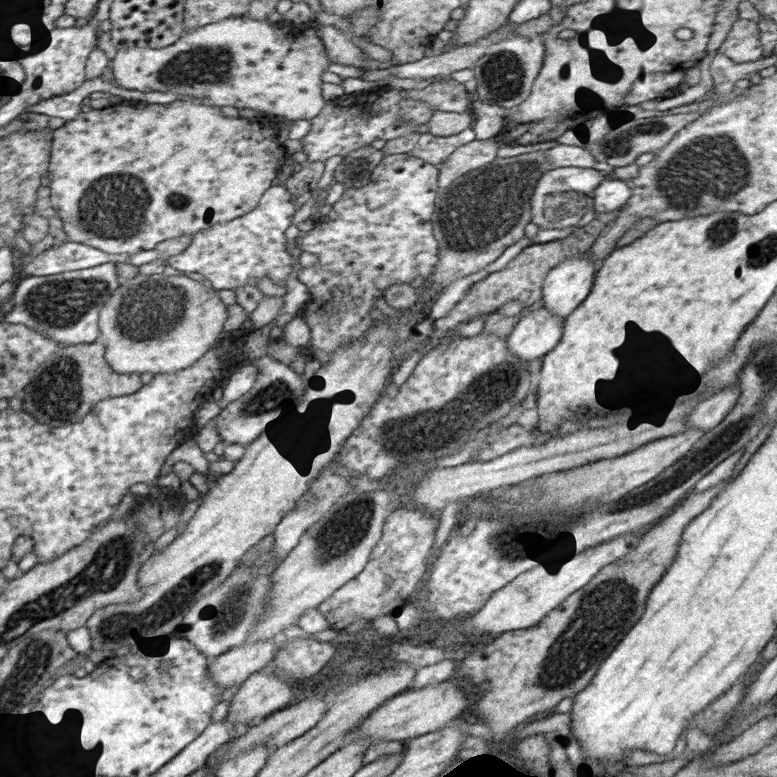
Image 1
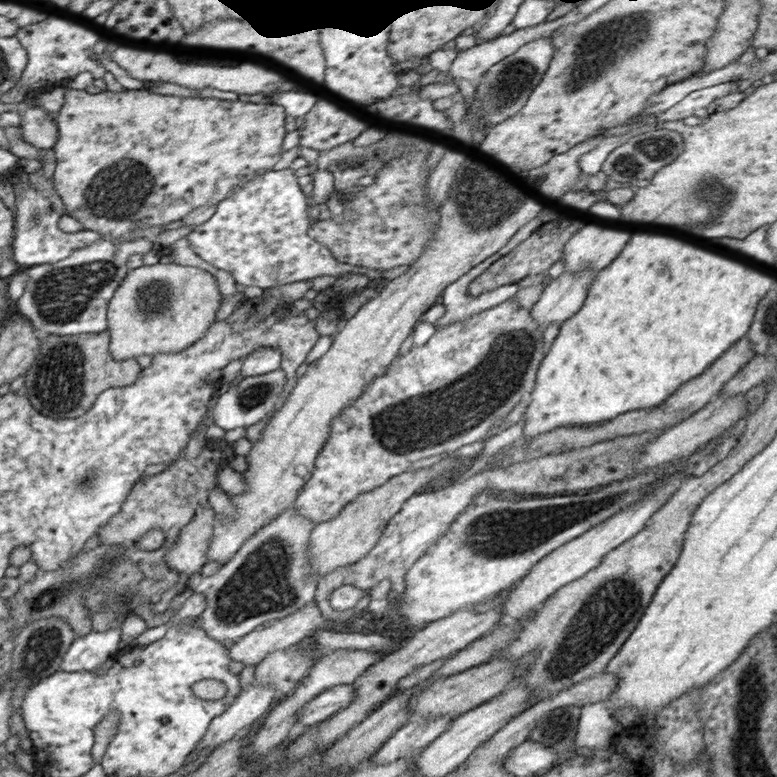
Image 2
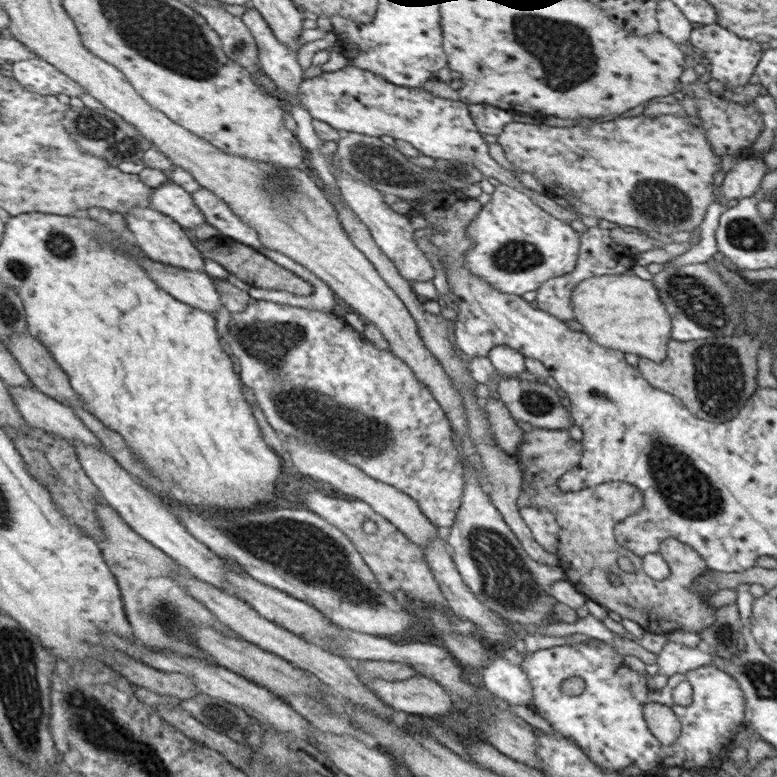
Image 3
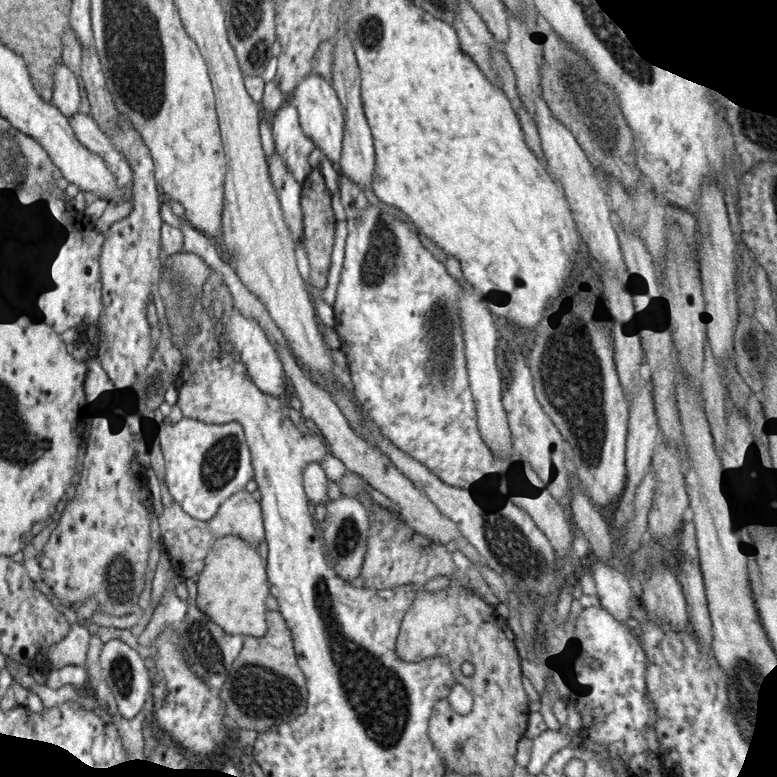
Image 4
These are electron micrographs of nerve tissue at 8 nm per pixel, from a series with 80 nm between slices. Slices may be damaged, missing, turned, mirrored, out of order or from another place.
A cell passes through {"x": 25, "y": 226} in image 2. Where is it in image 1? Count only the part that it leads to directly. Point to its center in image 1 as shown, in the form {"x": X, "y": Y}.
{"x": 70, "y": 256}

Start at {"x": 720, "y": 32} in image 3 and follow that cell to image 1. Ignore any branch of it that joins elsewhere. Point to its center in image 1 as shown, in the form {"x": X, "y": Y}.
{"x": 56, "y": 65}

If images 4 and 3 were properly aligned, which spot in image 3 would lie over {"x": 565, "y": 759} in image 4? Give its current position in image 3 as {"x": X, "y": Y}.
{"x": 674, "y": 682}

